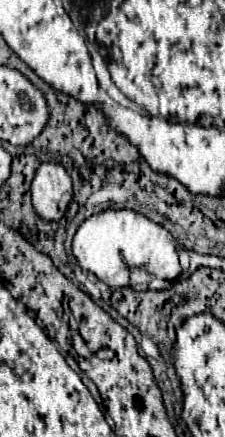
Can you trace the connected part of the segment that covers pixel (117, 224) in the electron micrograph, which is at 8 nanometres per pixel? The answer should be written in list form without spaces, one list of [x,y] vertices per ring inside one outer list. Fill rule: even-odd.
[[[108,209],[88,217],[74,235],[72,253],[82,269],[92,271],[110,287],[128,287],[130,271],[134,267],[144,267],[152,275],[152,281],[146,283],[146,289],[166,289],[168,285],[186,279],[192,273],[192,269],[188,273],[182,269],[174,237],[168,235],[168,231],[160,225],[154,225],[150,219],[130,209]]]

